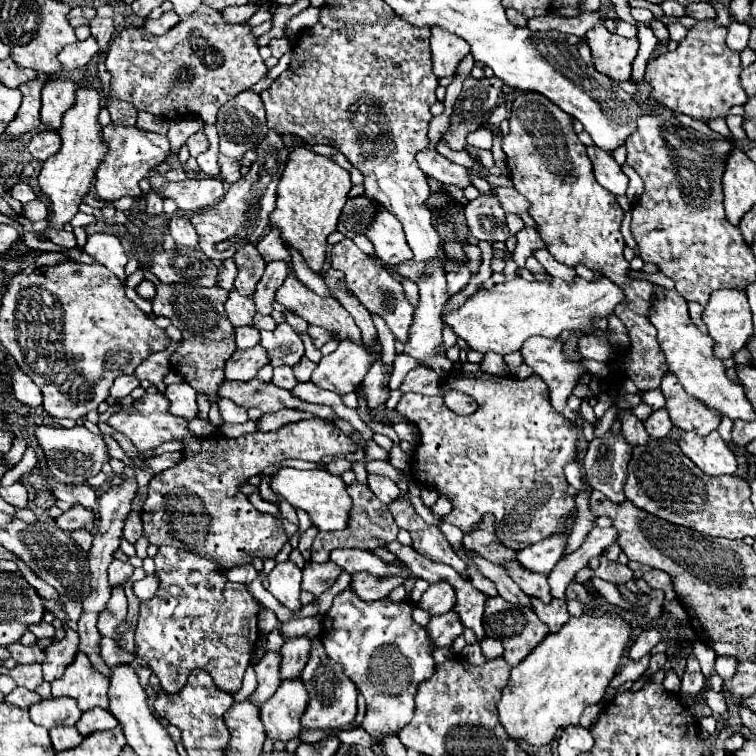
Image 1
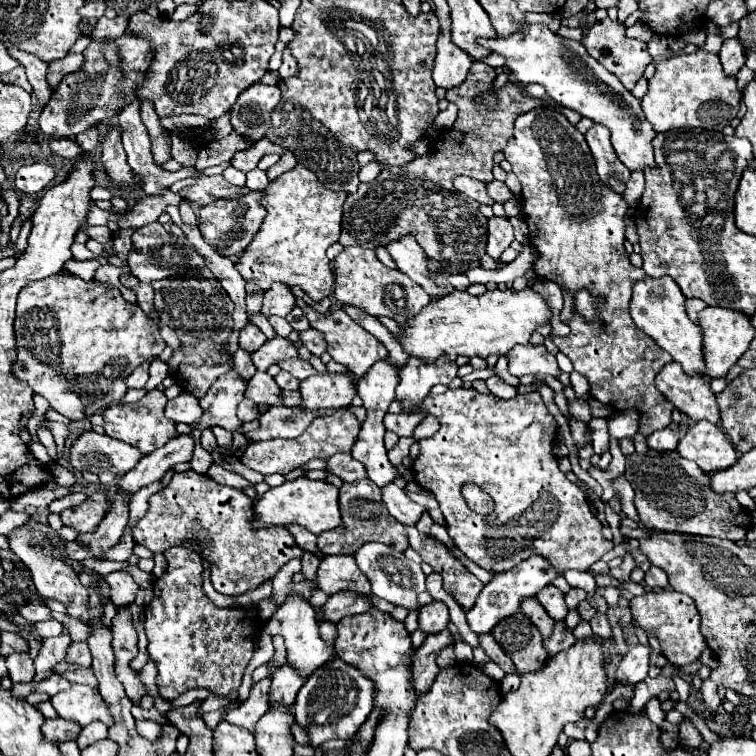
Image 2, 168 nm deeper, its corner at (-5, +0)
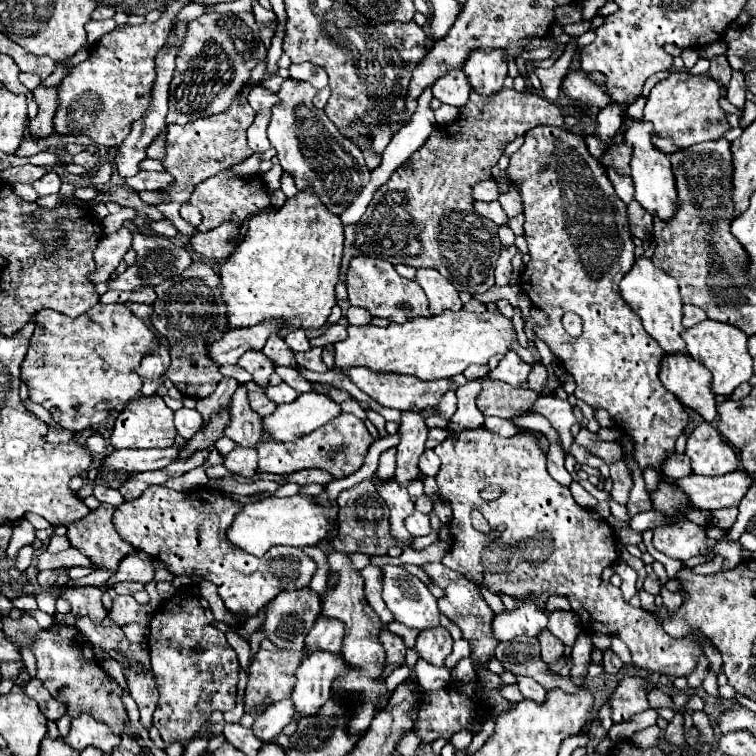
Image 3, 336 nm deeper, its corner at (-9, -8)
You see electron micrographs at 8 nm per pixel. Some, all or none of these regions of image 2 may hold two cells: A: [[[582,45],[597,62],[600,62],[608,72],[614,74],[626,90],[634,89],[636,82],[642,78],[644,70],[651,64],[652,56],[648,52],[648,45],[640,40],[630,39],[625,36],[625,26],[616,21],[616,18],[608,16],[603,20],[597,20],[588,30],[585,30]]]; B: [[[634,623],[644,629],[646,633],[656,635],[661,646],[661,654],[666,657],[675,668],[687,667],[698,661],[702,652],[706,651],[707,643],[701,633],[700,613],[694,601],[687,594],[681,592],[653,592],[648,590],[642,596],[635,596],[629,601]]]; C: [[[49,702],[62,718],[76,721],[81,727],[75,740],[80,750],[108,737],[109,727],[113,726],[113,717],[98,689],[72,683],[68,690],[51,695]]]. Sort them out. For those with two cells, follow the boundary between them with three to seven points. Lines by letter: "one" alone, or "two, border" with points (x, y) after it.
A: one
B: one
C: two, border (81, 727), (95, 719), (103, 722), (108, 727)

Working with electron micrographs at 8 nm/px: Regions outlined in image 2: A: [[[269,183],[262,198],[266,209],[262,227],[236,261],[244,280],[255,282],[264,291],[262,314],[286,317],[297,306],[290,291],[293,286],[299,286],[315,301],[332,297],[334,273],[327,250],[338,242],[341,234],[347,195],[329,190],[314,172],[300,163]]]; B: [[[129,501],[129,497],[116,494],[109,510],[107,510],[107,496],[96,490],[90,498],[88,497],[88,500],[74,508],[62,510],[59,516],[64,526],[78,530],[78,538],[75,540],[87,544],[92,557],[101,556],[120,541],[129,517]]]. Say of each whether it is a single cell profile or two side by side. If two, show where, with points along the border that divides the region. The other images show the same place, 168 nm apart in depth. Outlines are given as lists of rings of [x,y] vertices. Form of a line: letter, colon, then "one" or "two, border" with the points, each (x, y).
A: two, border (290, 287), (282, 281), (275, 281), (264, 291)
B: two, border (107, 510), (93, 530), (79, 533)

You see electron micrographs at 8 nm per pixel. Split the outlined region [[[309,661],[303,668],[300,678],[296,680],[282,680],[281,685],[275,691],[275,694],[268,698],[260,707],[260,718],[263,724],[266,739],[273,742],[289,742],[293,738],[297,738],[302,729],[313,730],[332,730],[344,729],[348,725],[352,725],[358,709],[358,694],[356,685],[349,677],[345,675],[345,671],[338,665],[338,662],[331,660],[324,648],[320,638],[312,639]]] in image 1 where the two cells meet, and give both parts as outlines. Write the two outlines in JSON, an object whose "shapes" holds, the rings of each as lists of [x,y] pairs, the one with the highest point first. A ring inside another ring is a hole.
{"shapes":[[[[320,638],[312,639],[309,654],[309,661],[300,674],[301,682],[309,693],[309,702],[306,704],[300,721],[302,729],[326,731],[344,729],[352,725],[358,709],[355,683],[345,675],[345,671],[338,665],[338,662],[327,656]]],[[[300,678],[282,680],[275,694],[260,707],[266,739],[289,742],[302,732],[301,717],[309,702],[309,693]]]]}

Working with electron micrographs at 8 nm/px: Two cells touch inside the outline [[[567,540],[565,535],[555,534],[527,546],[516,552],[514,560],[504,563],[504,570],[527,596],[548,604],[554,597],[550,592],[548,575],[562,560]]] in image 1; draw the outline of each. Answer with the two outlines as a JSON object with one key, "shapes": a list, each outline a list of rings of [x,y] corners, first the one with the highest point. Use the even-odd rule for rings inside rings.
{"shapes":[[[[562,534],[549,536],[541,542],[516,552],[514,562],[517,562],[517,565],[529,570],[529,572],[548,576],[557,565],[557,562],[562,560],[567,540],[568,537]]],[[[514,560],[504,563],[504,570],[527,596],[539,599],[544,604],[551,602],[554,596],[550,592],[548,576],[529,572],[529,570],[517,565],[517,562],[514,562]]]]}

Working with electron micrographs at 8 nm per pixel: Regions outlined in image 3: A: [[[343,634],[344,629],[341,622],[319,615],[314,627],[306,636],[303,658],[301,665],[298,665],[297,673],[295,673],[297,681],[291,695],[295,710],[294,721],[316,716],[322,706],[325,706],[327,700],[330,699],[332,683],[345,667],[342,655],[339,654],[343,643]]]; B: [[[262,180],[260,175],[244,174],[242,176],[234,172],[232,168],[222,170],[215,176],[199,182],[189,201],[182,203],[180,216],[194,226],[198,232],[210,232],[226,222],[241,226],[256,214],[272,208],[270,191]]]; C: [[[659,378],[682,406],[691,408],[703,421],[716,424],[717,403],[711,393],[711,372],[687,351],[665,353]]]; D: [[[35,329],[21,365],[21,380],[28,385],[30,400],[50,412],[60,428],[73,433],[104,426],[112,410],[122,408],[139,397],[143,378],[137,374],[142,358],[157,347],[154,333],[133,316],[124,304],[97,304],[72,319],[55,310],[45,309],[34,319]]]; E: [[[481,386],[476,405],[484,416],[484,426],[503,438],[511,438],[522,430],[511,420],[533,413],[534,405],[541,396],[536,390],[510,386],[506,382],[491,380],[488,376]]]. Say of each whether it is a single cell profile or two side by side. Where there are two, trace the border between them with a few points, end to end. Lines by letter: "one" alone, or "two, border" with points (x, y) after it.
A: two, border (304, 650), (307, 652), (310, 650), (324, 650), (338, 654)
B: two, border (188, 201), (201, 214), (200, 220), (194, 226)
C: one
D: one
E: two, border (484, 416), (496, 415), (510, 421)

